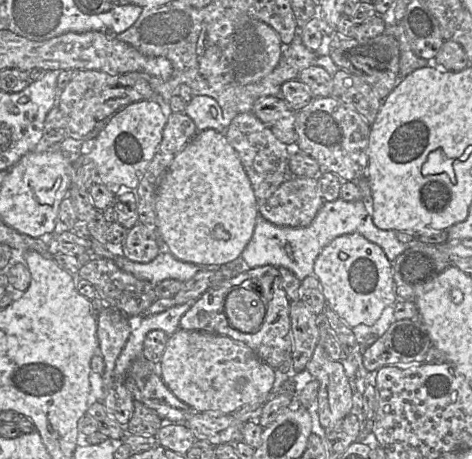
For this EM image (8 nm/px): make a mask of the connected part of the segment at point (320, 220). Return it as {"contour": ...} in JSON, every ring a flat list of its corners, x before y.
{"contour":[[340,197,332,202,324,202,313,221,306,227,279,227,268,222,258,214,253,235,243,250,241,258,248,268,271,265,276,268,285,267,300,281,314,274,314,263,318,255,335,238,359,233,368,241,382,248,387,258,393,262,406,248,393,230,382,230,375,226,372,215,363,202,347,202]]}

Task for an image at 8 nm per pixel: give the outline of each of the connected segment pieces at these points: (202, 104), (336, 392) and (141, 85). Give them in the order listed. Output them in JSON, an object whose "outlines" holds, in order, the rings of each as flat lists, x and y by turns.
{"outlines":[[[195,95,187,104,186,114,194,121,197,132,214,129,225,133,223,123,223,112,219,103,212,97,206,95]],[[318,340,307,370,319,383,318,416,324,431,331,431,352,414,353,392,340,362,329,358]],[[78,70,59,95,59,108,64,119,66,138,82,139,91,133,99,122,111,118,126,105,151,100,154,90,146,75,148,74,139,72,111,75,97,70]]]}

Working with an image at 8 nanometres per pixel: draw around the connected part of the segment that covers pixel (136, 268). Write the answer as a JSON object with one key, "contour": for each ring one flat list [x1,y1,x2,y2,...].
{"contour":[[89,238,89,239,95,256,112,260,119,268,121,268,125,272,128,272,133,276,135,276,136,278,150,282,152,284,157,284,167,279,174,279,174,280,185,282,191,279,196,273,198,273,200,270,206,267,220,267,220,266,200,266,190,262,185,262,177,259,173,254,171,254,169,251,166,250,162,250,158,254,158,256,149,263,133,262,127,259,126,257,124,257,123,255,115,256,107,249,106,245,102,244,101,242,93,238]]}

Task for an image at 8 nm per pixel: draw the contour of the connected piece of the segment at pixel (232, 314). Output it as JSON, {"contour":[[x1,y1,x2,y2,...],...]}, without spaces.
{"contour":[[246,287,232,289,225,298,224,309,229,325,244,332,257,331,265,319,261,297]]}

